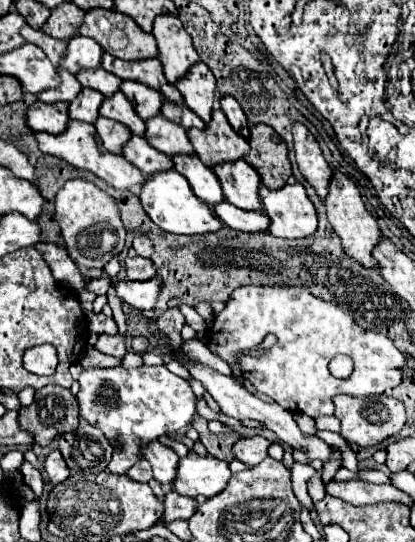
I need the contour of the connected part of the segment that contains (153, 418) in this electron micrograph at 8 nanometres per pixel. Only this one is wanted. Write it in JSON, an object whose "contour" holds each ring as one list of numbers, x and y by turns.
{"contour":[[141,366,141,368,87,368,81,372,79,376,79,384,81,390,77,394,79,400,79,408,81,408,81,418,85,418,89,424,97,426,107,440,111,442,111,446,115,446,115,442,123,444,123,450,113,450,113,458,107,464,107,470,113,474,127,474,127,470,139,460,139,446,149,442,149,440,157,440,163,434,173,434,181,428,185,428,191,418,195,416,195,394,191,392,191,386,171,374,165,366]]}

